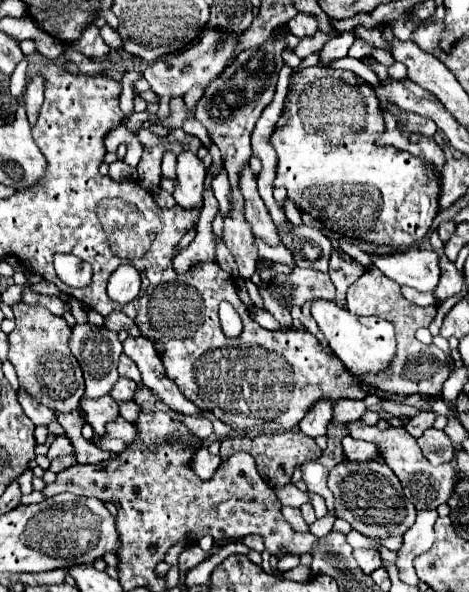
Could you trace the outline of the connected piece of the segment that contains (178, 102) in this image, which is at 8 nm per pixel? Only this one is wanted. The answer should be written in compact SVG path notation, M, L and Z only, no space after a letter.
M181 98L171 100L171 116L165 120L157 120L159 126L169 126L169 128L181 128L181 124L187 118L187 106Z

